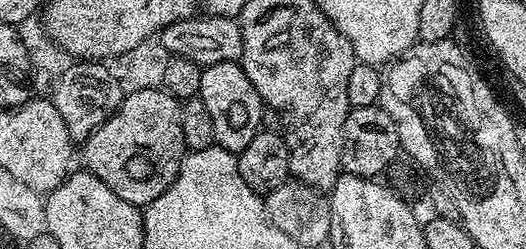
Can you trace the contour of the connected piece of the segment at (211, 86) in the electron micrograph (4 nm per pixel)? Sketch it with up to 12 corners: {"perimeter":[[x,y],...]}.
{"perimeter":[[242,62],[201,70],[198,99],[218,146],[236,153],[261,130],[263,99]]}

